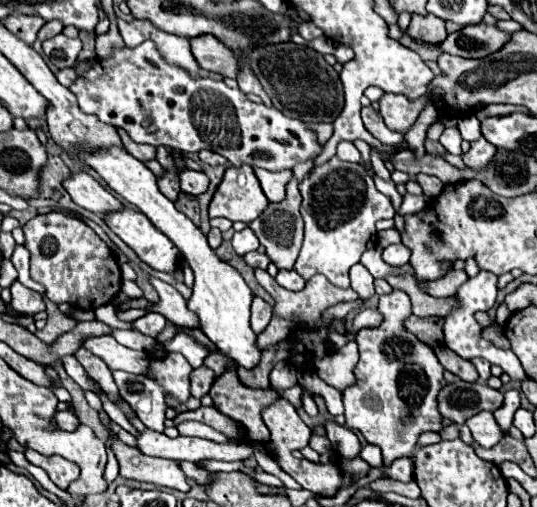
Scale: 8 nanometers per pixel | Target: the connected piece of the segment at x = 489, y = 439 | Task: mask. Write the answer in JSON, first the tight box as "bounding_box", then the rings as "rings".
{"bounding_box":[466,410,506,448],"rings":[[[486,410],[474,414],[470,420],[466,420],[466,424],[468,424],[474,440],[482,448],[492,448],[492,446],[496,446],[506,436],[506,432],[498,426],[494,414],[486,412]]]}

